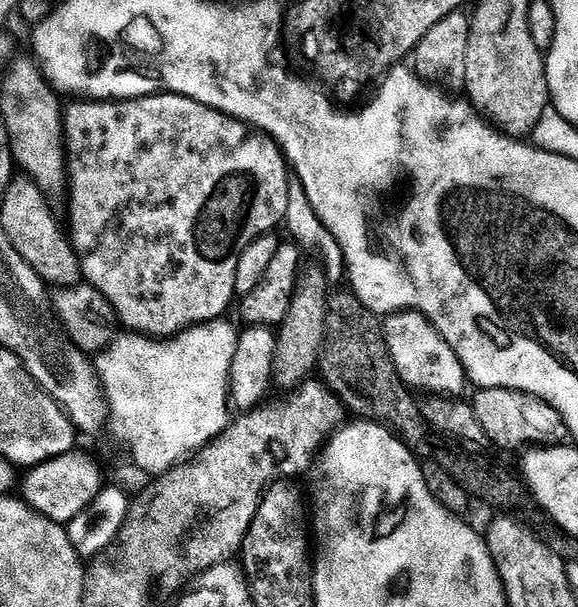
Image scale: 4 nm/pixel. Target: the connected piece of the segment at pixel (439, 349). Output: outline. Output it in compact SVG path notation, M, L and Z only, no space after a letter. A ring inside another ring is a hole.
M401 310L385 315L383 320L384 325L381 323L378 328L379 337L400 384L417 393L432 392L428 394L436 398L460 394L466 385L464 368L451 347L432 329L424 316L411 310Z

